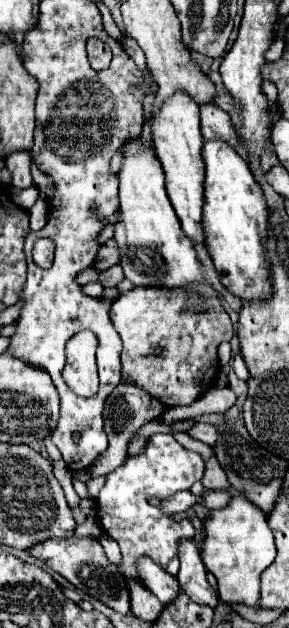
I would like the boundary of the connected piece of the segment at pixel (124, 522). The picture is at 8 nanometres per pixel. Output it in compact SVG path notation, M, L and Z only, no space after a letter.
M154 434L150 436L144 454L126 458L122 466L106 476L106 484L96 496L96 510L102 530L112 540L116 540L122 550L122 562L118 564L118 570L126 578L140 582L136 560L144 556L166 568L166 564L178 554L178 544L194 536L196 530L188 518L174 520L170 516L160 516L158 508L150 506L148 500L166 500L180 490L188 490L194 482L202 480L204 468L202 456L186 450L172 434Z

